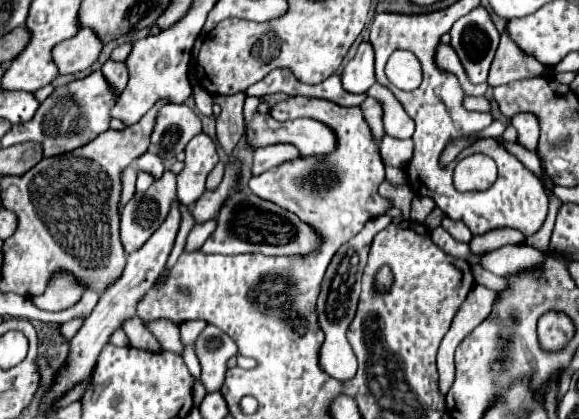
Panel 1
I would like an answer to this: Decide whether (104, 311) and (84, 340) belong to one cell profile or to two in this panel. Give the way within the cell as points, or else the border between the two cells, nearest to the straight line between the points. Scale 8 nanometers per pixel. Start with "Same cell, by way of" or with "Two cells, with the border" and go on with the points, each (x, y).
Same cell, by way of (95, 328)

